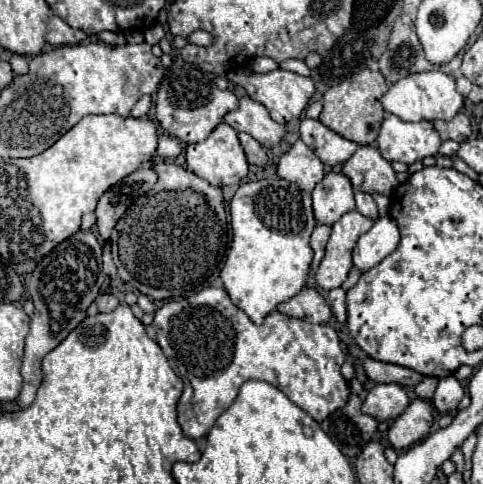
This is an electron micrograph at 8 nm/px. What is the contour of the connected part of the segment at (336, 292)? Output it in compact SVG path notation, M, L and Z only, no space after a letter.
M338 287L338 289L332 289L328 297L330 297L330 305L332 305L332 311L334 311L338 323L344 325L346 323L346 291L342 287Z

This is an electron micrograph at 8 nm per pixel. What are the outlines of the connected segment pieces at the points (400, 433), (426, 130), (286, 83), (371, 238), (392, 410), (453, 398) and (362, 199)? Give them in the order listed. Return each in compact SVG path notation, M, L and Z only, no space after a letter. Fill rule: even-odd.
M414 399L410 407L394 421L394 425L388 431L388 441L392 449L404 451L412 447L414 443L428 437L432 427L432 409L426 401Z
M386 115L376 143L386 161L410 165L428 155L436 155L442 139L430 121L408 123L396 115Z
M276 69L266 75L258 75L258 73L246 75L244 71L234 71L234 73L228 73L228 79L242 85L248 97L252 97L254 101L260 101L268 109L270 117L282 125L286 125L294 117L300 117L302 111L308 107L308 101L314 95L314 83L310 77L302 77L292 71L284 71L284 69Z
M380 217L368 233L364 233L352 253L354 267L364 273L372 267L376 267L382 259L386 259L400 241L398 225L392 217Z
M388 383L388 385L376 385L368 393L362 405L362 413L386 421L396 419L406 407L408 407L406 391L396 383Z
M450 375L450 377L440 379L440 383L436 387L436 393L432 397L432 403L440 413L450 413L452 415L452 413L456 413L462 397L464 397L462 385L458 383L458 379L454 375Z
M356 193L356 211L362 213L364 217L376 221L378 219L378 209L376 209L376 203L372 199L372 195L368 193Z

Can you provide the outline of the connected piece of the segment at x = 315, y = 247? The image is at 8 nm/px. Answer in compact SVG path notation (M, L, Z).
M316 225L312 237L310 237L310 247L314 251L314 259L312 259L312 269L318 269L320 261L324 259L324 247L326 241L330 237L330 227L328 225Z

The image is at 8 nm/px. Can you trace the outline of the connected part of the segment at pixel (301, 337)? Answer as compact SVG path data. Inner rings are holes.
M206 287L200 293L194 293L186 299L168 301L162 305L156 315L154 323L156 327L156 341L162 347L164 355L168 357L172 369L190 381L192 387L186 387L180 401L178 401L178 423L186 437L198 439L206 435L214 421L222 415L226 407L232 405L234 397L238 395L238 389L244 381L256 379L266 381L274 387L278 387L282 393L286 393L300 409L304 409L314 421L324 421L332 411L346 405L350 397L348 383L344 381L340 367L344 363L344 353L340 349L338 333L328 325L314 325L304 319L294 319L288 315L282 315L278 311L270 313L262 325L252 323L242 309L238 309L228 293L218 287Z

